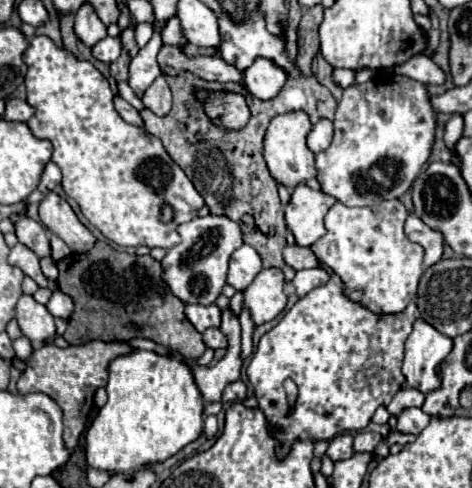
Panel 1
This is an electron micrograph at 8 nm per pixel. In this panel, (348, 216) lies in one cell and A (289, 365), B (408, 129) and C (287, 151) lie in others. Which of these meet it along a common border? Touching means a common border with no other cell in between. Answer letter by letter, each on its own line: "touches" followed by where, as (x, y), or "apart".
A: touches (363, 304)
B: touches (366, 205)
C: apart

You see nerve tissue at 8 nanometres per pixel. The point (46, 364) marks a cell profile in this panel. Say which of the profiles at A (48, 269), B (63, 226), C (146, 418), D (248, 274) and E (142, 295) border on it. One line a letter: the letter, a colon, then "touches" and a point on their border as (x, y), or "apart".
A: apart
B: apart
C: touches (112, 360)
D: apart
E: touches (98, 340)

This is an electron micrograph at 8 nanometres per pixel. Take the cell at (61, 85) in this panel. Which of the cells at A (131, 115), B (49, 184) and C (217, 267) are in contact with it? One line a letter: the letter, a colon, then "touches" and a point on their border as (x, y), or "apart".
A: touches (121, 116)
B: touches (56, 164)
C: touches (178, 231)

